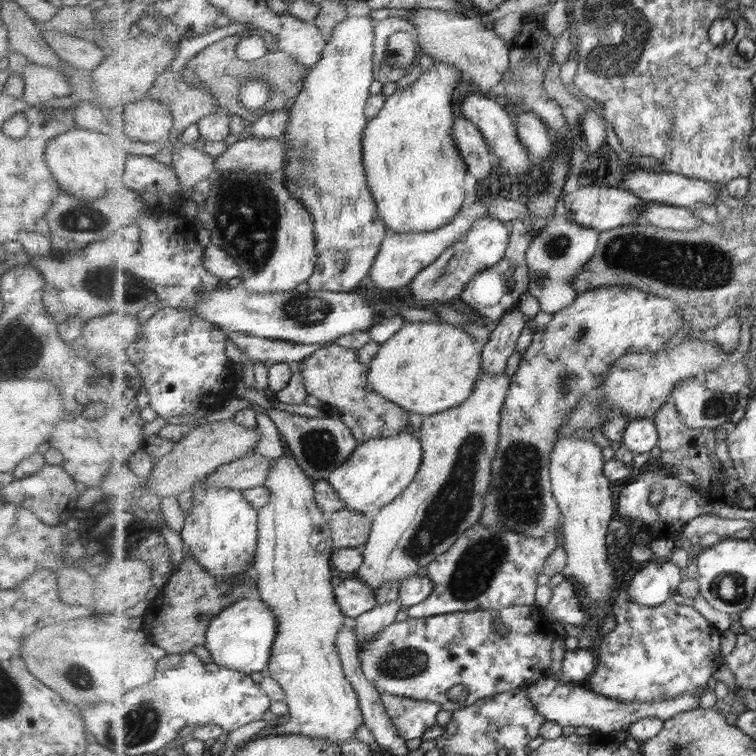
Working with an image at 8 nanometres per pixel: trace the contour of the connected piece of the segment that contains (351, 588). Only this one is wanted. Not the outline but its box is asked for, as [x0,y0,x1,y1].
[335,576,377,619]

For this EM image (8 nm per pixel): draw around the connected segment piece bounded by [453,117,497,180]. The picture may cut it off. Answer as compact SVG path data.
M457 118L453 124L454 138L457 147L467 163L469 173L476 180L483 180L491 174L497 164L497 155L490 150L479 127L468 118Z

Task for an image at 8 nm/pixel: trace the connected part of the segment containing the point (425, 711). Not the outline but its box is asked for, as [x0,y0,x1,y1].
[381,692,441,740]

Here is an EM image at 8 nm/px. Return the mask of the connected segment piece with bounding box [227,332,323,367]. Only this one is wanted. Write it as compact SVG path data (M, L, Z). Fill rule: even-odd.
M229 332L227 338L235 341L239 349L249 354L252 360L261 361L268 367L279 363L299 364L323 346L259 338L259 336L249 336L241 332Z

